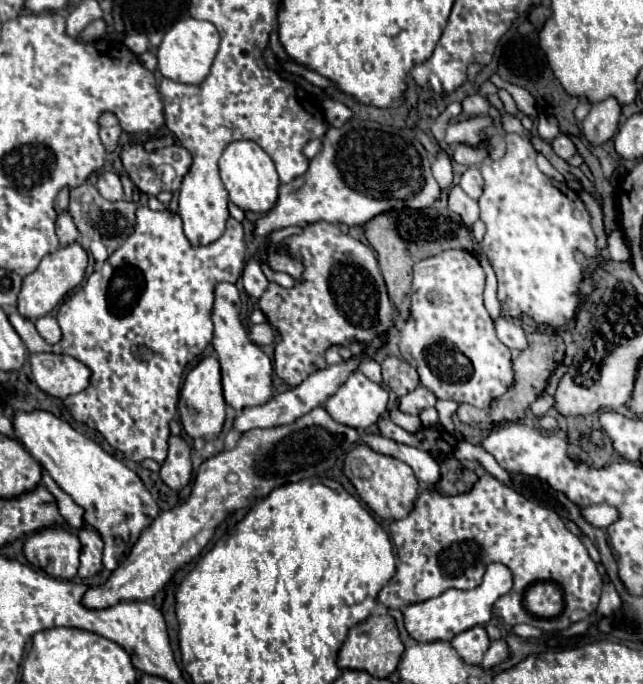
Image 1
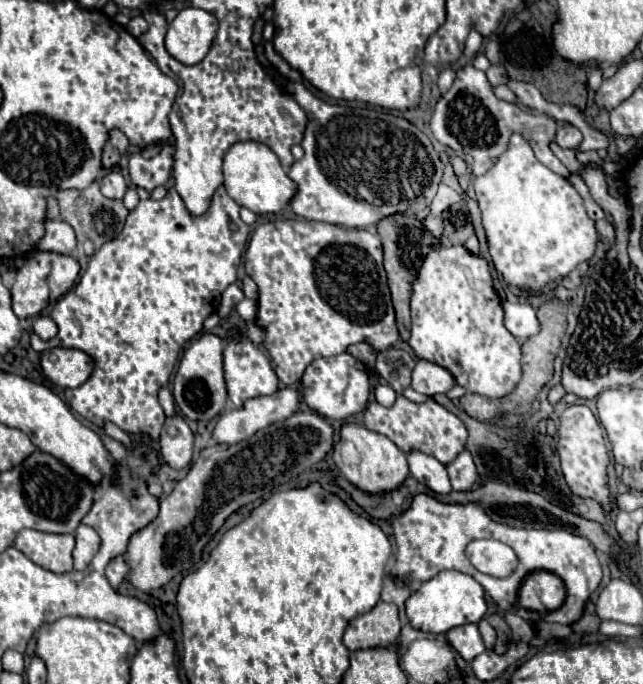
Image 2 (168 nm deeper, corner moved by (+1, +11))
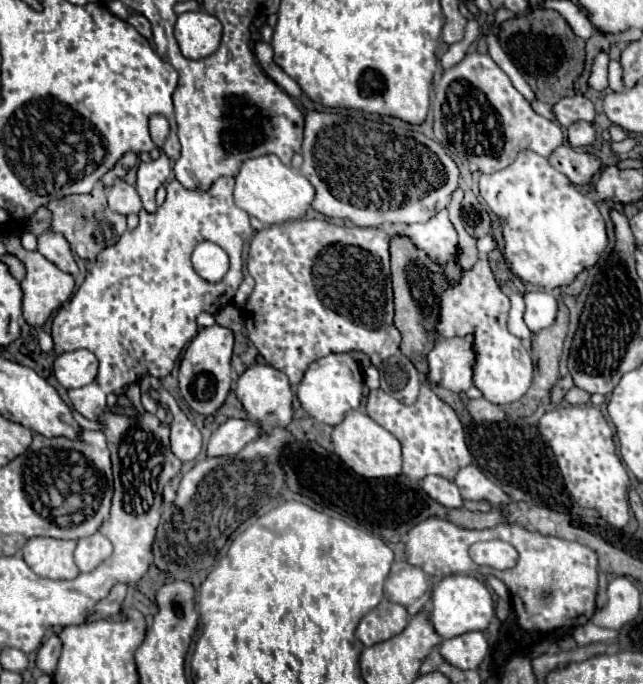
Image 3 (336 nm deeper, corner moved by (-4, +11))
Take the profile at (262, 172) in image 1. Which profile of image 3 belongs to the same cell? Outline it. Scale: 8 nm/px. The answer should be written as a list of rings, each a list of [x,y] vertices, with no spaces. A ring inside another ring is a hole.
[[[272,154],[244,162],[240,168],[240,174],[236,176],[236,188],[234,188],[236,206],[248,212],[250,216],[258,218],[266,226],[304,218],[314,196],[316,196],[314,186],[298,170],[284,166]]]

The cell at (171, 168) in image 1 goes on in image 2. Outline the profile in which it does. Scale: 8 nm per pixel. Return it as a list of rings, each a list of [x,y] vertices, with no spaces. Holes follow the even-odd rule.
[[[165,146],[155,158],[143,158],[141,154],[129,156],[129,176],[135,186],[143,186],[145,190],[153,190],[157,186],[167,184],[173,172],[173,146]]]

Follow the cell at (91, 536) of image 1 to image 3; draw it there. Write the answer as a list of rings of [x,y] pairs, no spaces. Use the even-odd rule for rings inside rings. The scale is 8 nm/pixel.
[[[94,534],[90,538],[78,540],[78,546],[74,550],[74,560],[80,572],[92,572],[98,568],[108,556],[112,554],[112,544],[104,534]]]

